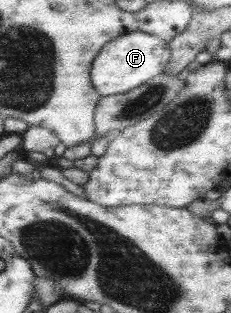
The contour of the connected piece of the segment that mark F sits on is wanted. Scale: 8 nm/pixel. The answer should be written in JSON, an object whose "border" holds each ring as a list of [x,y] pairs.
{"border":[[[133,31],[107,43],[93,59],[91,84],[101,97],[117,96],[135,90],[165,71],[170,61],[167,42],[141,31]]]}

